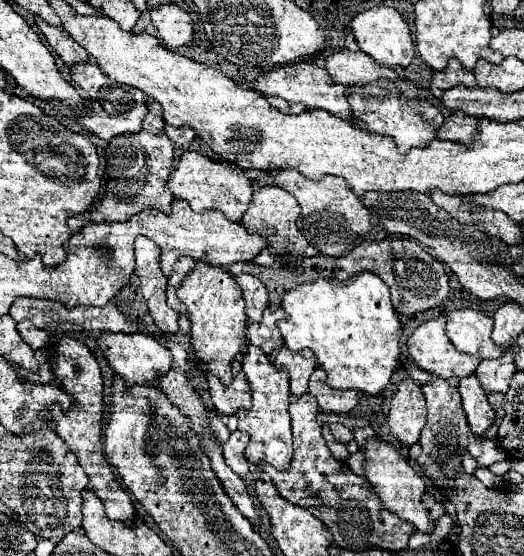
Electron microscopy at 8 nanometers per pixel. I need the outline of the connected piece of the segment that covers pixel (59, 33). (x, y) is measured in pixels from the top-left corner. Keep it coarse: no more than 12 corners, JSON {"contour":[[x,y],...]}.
{"contour":[[35,17],[47,43],[67,63],[89,55],[61,27]]}

